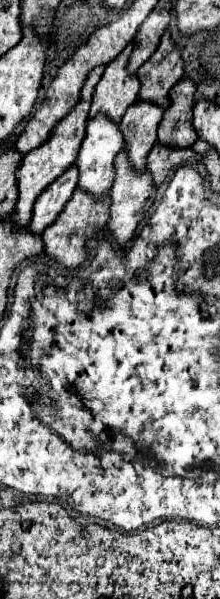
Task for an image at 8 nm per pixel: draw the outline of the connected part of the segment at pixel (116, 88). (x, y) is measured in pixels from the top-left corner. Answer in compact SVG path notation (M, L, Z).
M131 44L105 66L105 72L95 86L93 100L91 100L91 112L87 120L93 120L97 114L105 114L111 122L119 124L125 110L135 102L139 92L139 80L137 76L127 74L127 62L131 54Z

